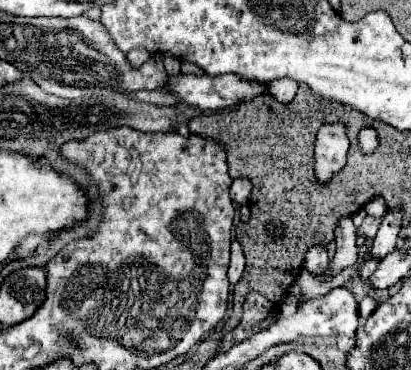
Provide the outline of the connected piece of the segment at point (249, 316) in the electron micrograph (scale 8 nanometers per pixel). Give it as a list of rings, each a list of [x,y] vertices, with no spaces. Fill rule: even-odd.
[[[250,292],[244,302],[244,316],[240,324],[228,334],[224,334],[224,338],[220,340],[218,354],[224,354],[238,342],[244,342],[246,338],[258,334],[260,330],[270,328],[272,322],[276,322],[276,318],[278,318],[278,306],[266,300],[264,296],[260,296],[258,292]]]

